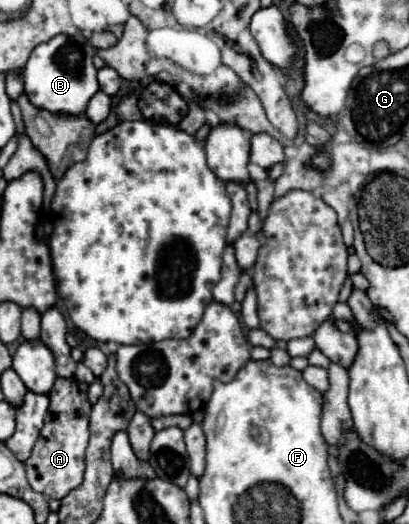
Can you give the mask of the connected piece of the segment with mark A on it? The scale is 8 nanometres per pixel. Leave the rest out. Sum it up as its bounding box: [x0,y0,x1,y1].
[24,377,88,499]

